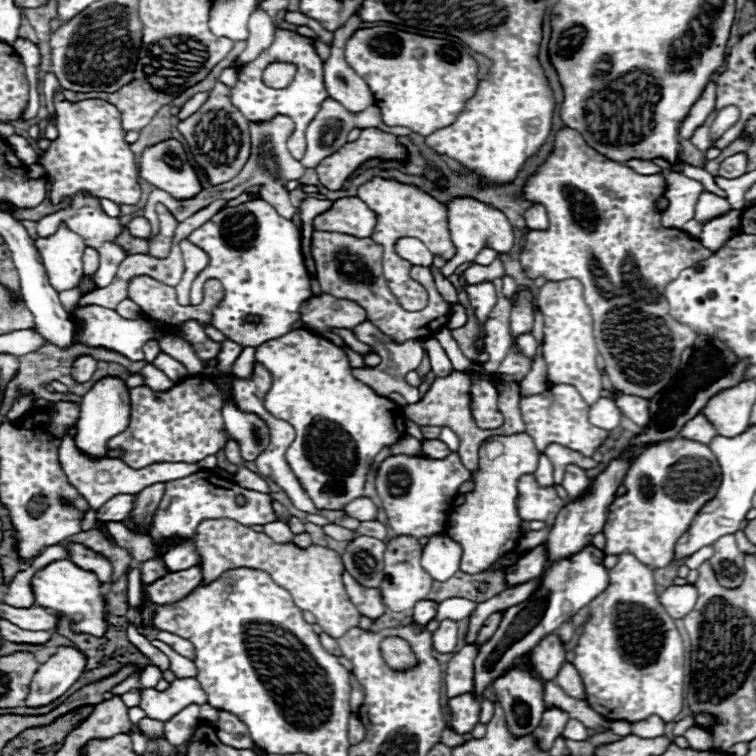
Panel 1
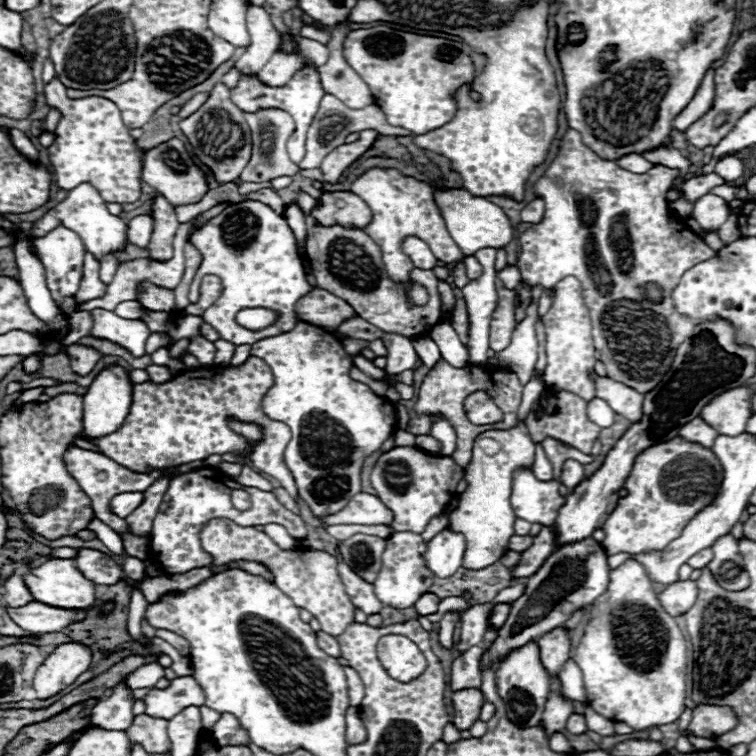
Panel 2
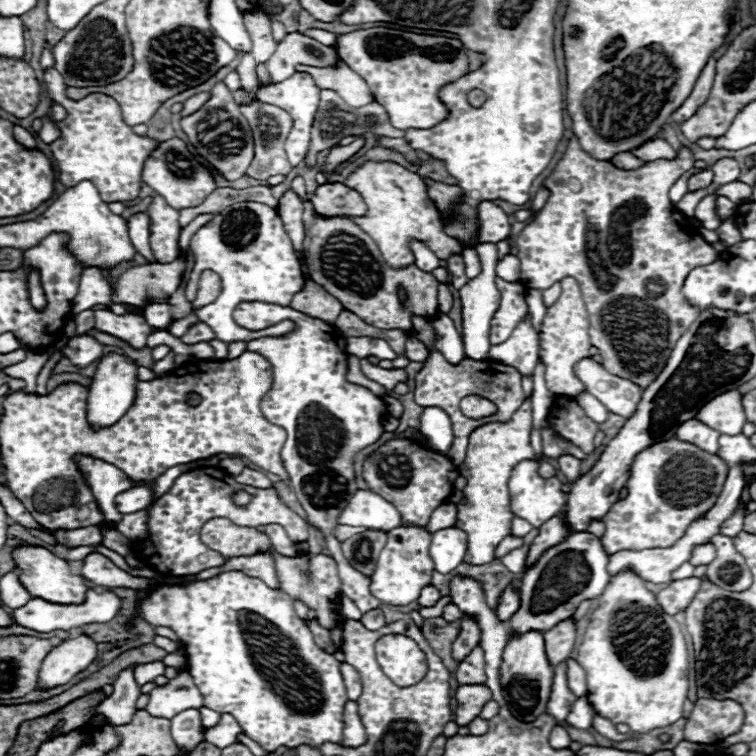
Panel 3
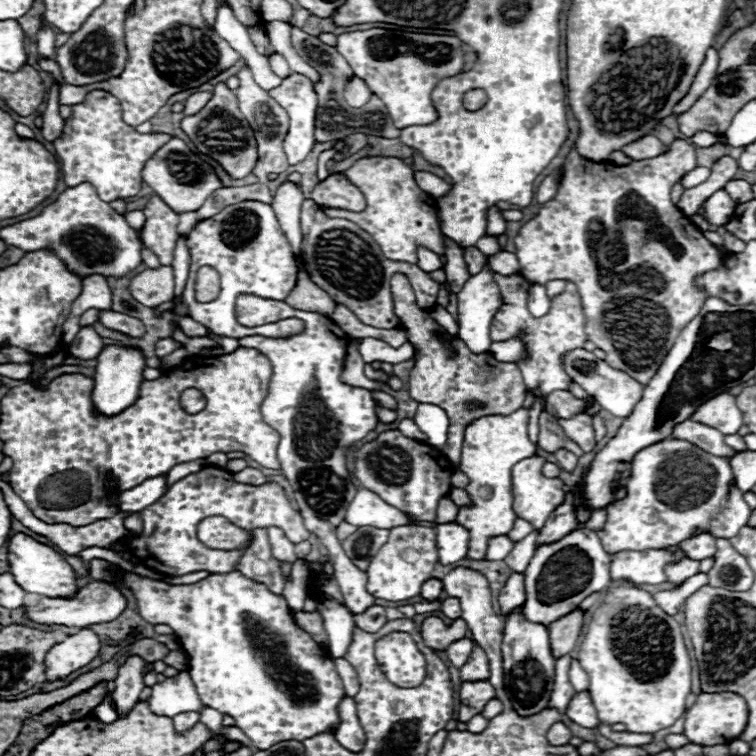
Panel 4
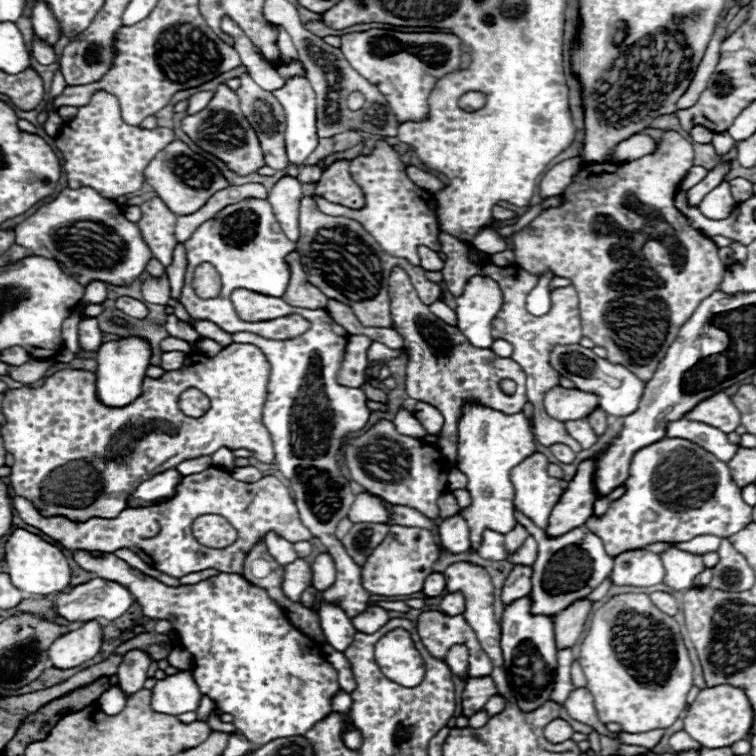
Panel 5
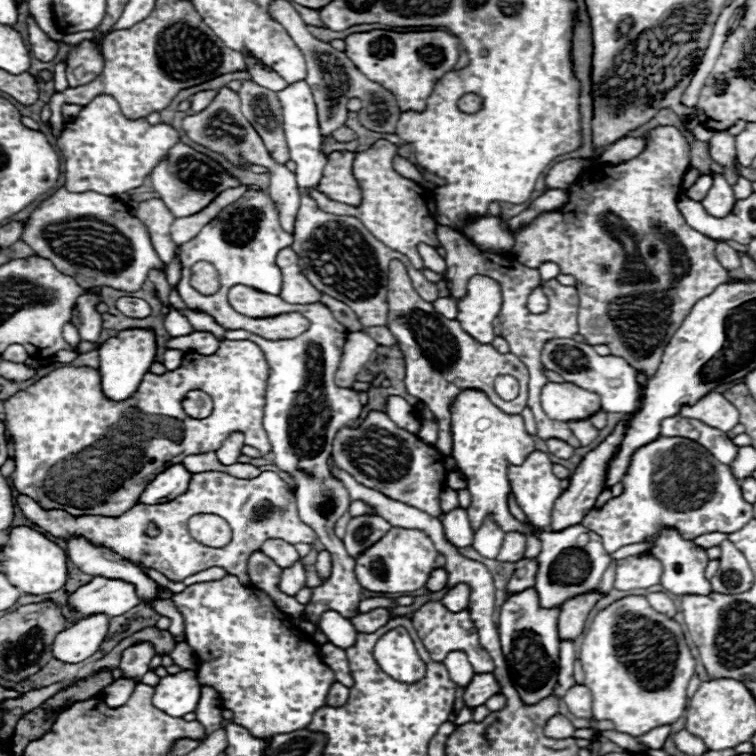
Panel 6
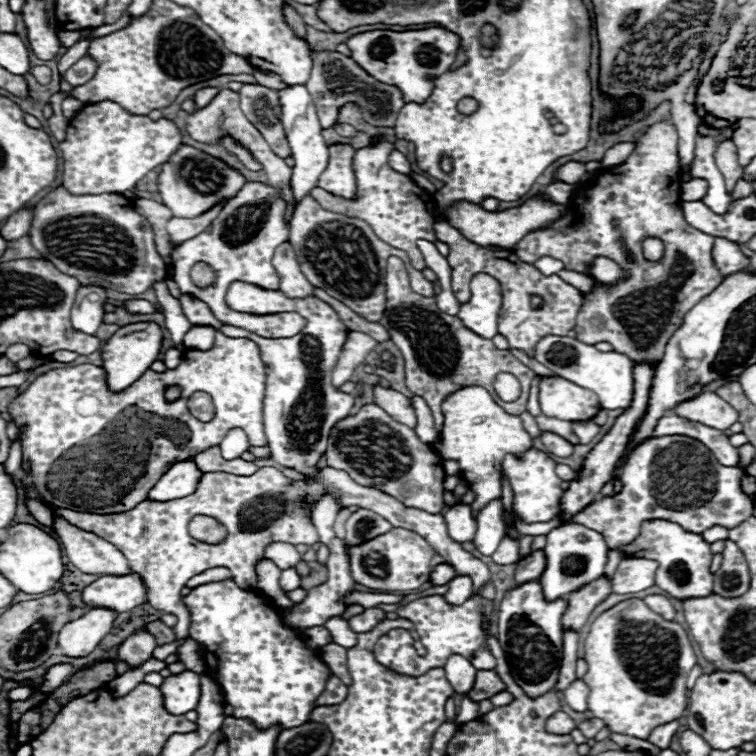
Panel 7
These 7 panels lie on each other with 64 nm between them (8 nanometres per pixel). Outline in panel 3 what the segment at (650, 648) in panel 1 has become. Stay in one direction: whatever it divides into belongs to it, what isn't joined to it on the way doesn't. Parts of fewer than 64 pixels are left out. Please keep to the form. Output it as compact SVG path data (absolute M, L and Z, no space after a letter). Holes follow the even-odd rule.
M628 568L610 578L608 590L604 590L604 594L598 598L598 608L578 648L576 662L586 672L588 702L596 714L608 718L610 722L628 724L632 732L642 734L654 728L670 726L682 718L682 706L688 696L686 640L680 624L674 620L674 616L660 608L656 596L646 588L646 582L634 570Z

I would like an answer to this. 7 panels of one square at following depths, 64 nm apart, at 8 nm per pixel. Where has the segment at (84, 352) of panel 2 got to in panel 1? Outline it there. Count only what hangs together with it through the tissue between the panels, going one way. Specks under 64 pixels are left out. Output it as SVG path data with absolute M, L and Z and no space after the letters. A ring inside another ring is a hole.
M80 356L72 366L72 378L80 384L88 382L96 370L96 360L90 356Z

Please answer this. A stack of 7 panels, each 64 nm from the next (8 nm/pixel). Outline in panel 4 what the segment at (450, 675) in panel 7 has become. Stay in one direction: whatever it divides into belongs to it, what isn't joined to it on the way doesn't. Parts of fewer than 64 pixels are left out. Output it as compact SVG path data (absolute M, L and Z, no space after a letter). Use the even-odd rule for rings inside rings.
M470 638L456 640L456 642L452 642L452 644L448 646L448 650L446 650L448 660L450 660L454 666L458 666L458 668L460 668L460 666L468 660L468 656L470 656L472 648L474 648L474 640L470 640Z

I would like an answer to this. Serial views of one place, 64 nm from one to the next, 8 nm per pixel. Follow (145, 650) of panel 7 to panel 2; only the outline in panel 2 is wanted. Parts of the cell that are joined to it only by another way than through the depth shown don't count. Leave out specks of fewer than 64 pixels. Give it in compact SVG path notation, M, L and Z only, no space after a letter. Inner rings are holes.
M124 682L120 686L116 686L114 694L106 700L100 700L92 714L90 714L90 722L86 728L76 730L68 740L72 740L72 744L76 740L80 740L80 736L88 730L88 728L100 728L100 730L128 730L132 726L132 690L124 686Z

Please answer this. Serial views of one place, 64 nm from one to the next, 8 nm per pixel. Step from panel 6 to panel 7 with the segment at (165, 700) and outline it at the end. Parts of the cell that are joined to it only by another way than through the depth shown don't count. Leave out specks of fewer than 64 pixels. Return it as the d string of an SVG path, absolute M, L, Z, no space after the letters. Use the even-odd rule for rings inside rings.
M184 670L180 674L172 674L164 678L160 684L162 692L162 706L174 714L186 714L196 708L200 700L200 674L192 670Z

